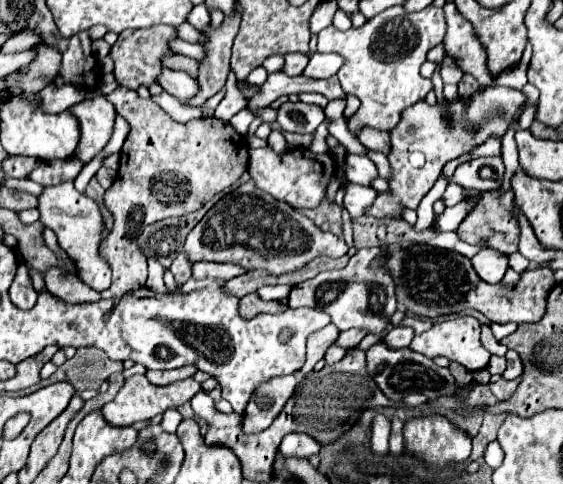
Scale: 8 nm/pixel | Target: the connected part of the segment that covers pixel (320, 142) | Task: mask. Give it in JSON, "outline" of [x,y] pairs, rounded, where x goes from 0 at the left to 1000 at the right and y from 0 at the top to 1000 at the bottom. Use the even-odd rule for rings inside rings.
{"outline":[[[575,250],[575,254],[568,258],[568,271],[558,275],[558,291],[554,291],[554,300],[551,300],[551,312],[558,318],[572,318],[583,308],[577,293],[579,279],[583,279],[583,254],[586,254],[586,250]]]}

